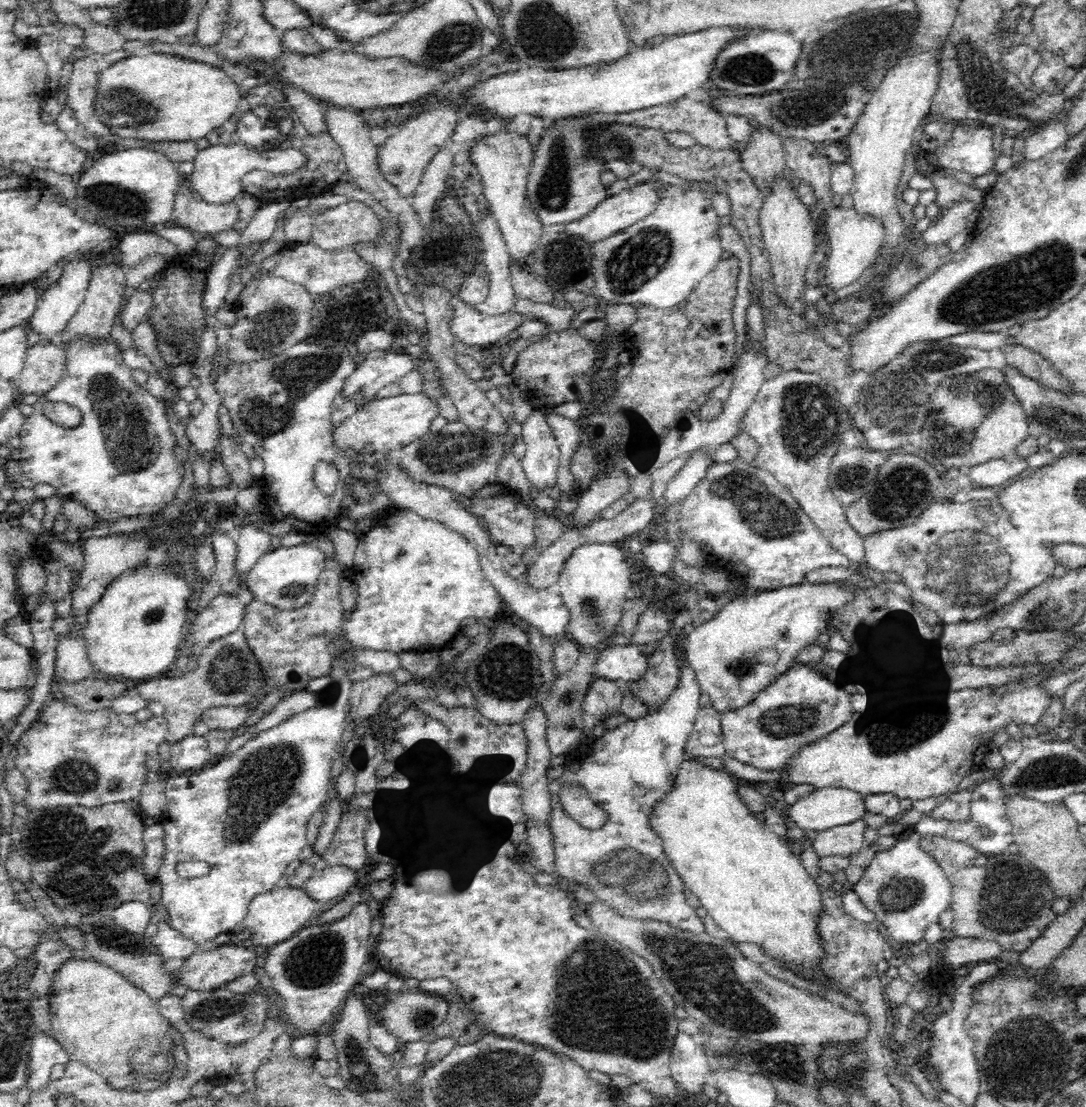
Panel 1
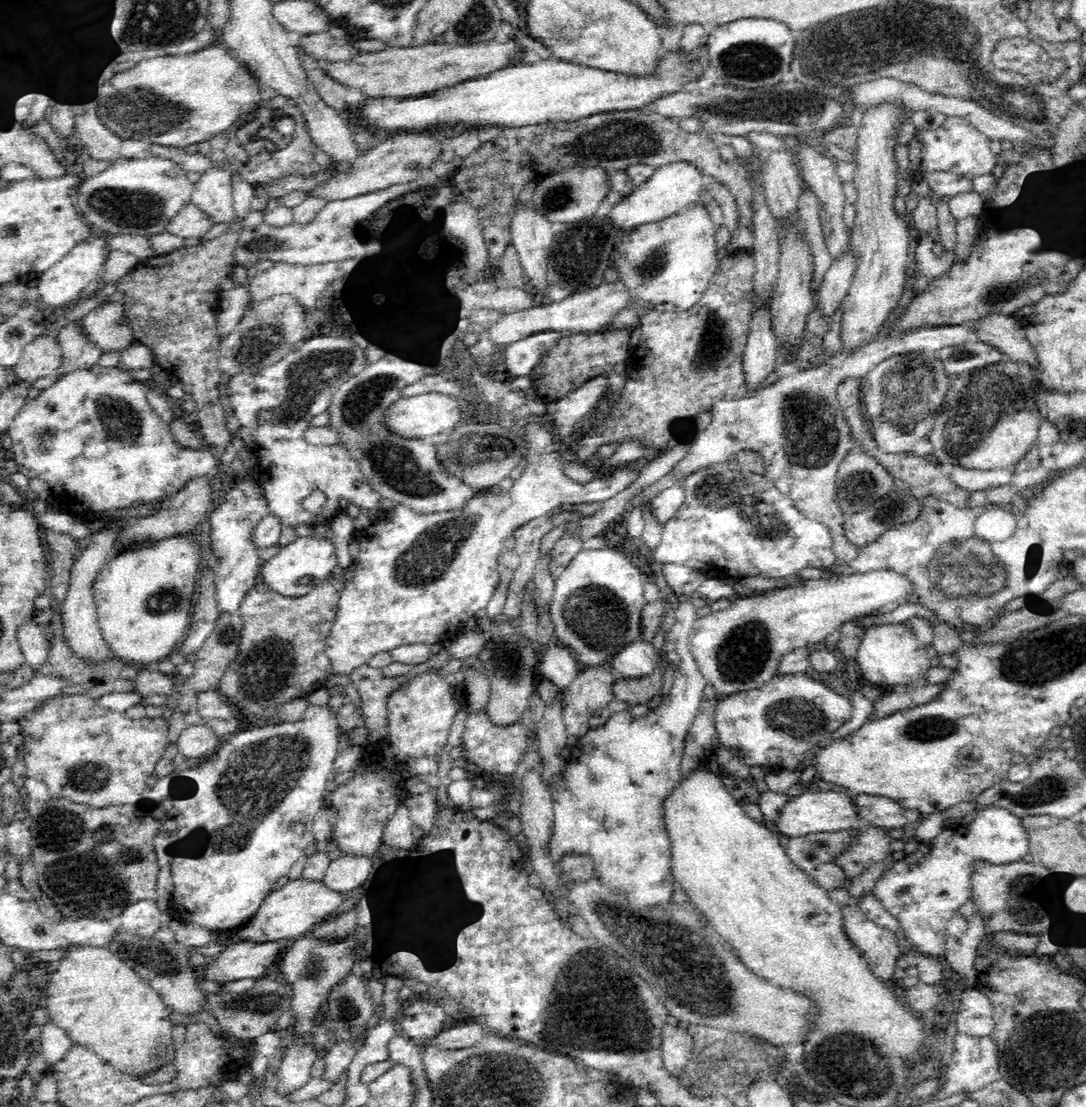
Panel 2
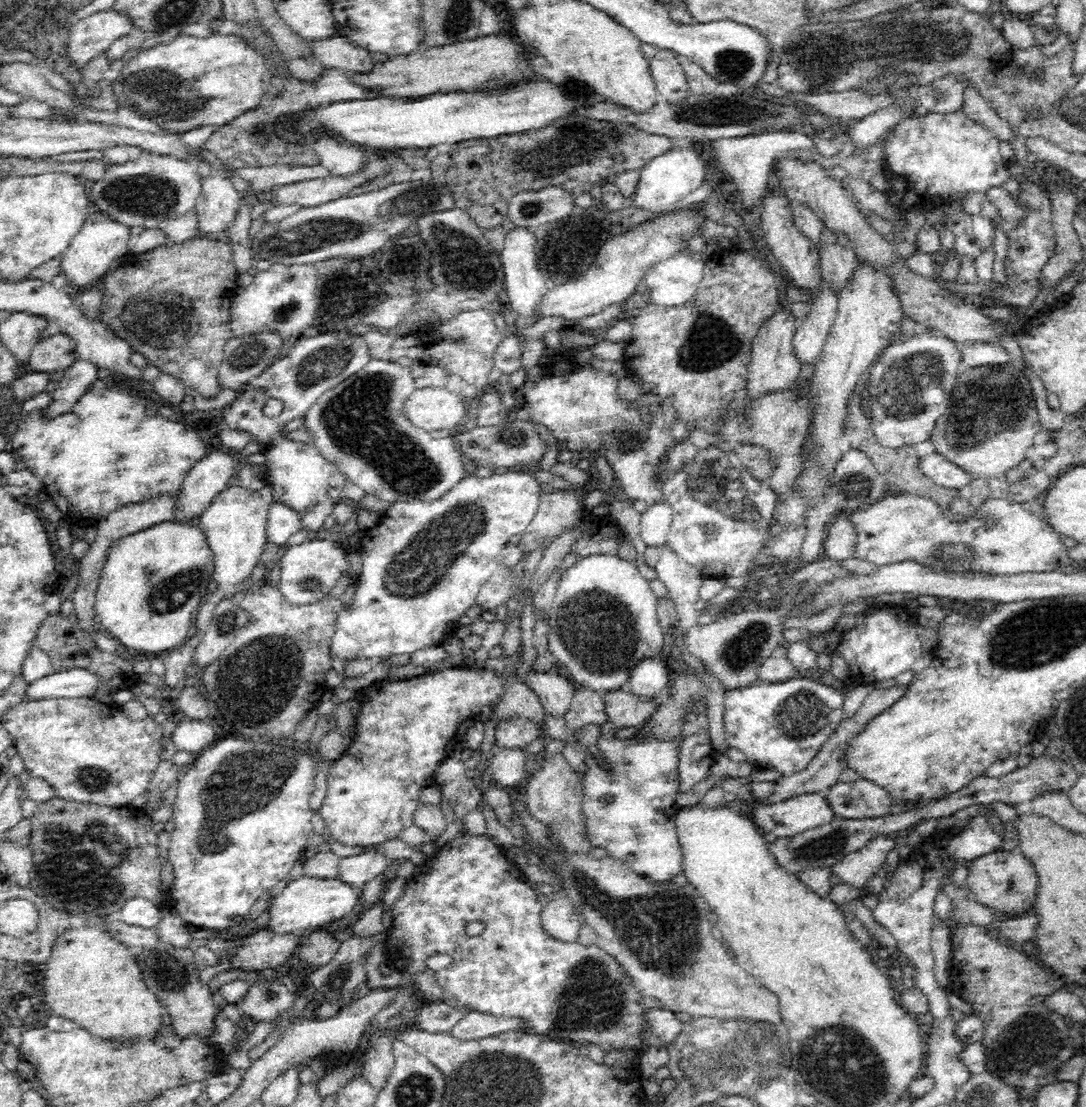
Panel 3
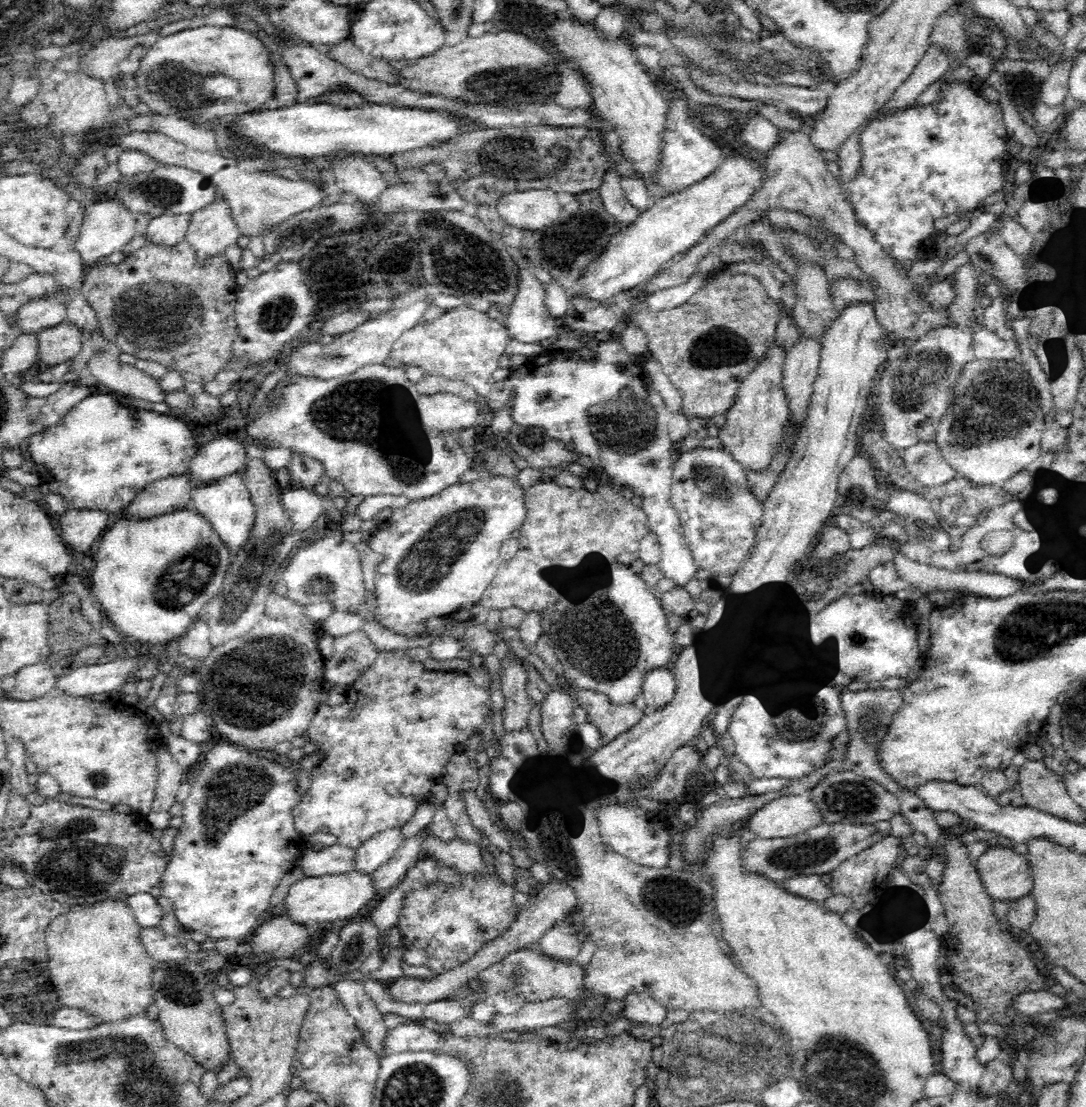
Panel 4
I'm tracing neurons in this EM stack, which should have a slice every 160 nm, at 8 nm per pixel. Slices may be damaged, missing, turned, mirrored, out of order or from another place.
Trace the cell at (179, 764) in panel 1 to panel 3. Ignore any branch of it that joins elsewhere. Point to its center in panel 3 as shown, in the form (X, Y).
(190, 736)

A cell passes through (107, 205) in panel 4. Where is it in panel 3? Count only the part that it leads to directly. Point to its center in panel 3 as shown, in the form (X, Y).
(100, 242)

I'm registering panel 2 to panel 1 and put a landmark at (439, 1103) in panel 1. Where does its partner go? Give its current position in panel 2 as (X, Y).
(441, 1105)

